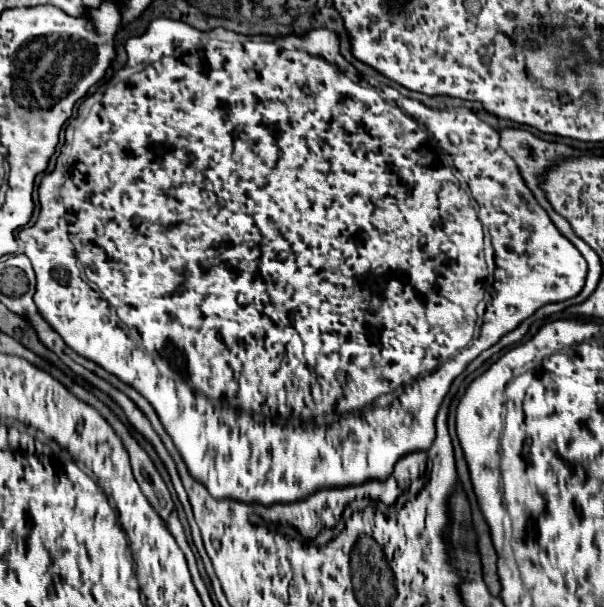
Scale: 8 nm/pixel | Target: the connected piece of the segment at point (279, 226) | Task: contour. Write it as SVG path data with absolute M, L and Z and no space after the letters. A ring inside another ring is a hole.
M158 18L158 20L154 20L154 22L152 22L152 24L150 24L150 26L148 26L148 30L146 30L146 34L143 34L143 35L141 35L141 36L136 36L136 37L132 37L132 38L129 38L129 39L128 39L128 40L127 40L127 41L126 41L126 43L125 43L125 50L126 50L126 53L127 53L127 57L128 57L128 59L127 59L127 62L126 62L126 64L125 64L125 65L124 65L124 67L123 67L123 68L121 68L121 69L120 69L120 70L118 70L118 71L117 71L117 72L115 72L115 73L114 73L114 74L113 74L113 76L112 76L112 79L111 79L111 80L110 80L110 81L108 81L108 82L107 82L107 83L108 83L108 84L103 84L103 85L101 85L101 86L99 86L99 87L98 87L98 89L97 89L97 91L96 91L96 92L95 92L95 93L94 93L94 94L92 94L92 95L89 95L89 96L87 96L87 97L86 97L86 98L85 98L85 99L84 99L84 100L83 100L83 102L82 102L82 104L81 104L81 105L80 105L80 107L79 107L79 110L78 110L78 114L77 114L77 116L76 116L76 117L75 117L75 118L73 118L73 119L71 119L71 121L70 121L70 124L69 124L69 125L68 125L68 126L67 126L67 128L66 128L66 132L65 132L65 139L66 139L66 140L65 140L65 143L64 143L64 145L63 145L63 146L62 146L62 149L61 149L61 154L60 154L60 155L59 155L59 157L58 157L58 159L57 159L57 164L56 164L56 166L55 166L55 170L54 170L54 171L53 171L53 172L52 172L52 173L51 173L51 174L48 174L48 175L46 175L46 176L45 176L45 177L44 177L44 178L43 178L43 180L42 180L42 182L41 182L41 184L40 184L40 186L39 186L39 190L38 190L38 194L39 194L39 201L40 201L40 206L41 206L41 208L40 208L40 216L38 216L38 220L36 220L36 224L34 224L34 226L32 226L32 228L22 228L22 232L20 232L20 240L22 240L22 242L24 242L24 254L26 254L26 256L28 256L28 258L30 258L30 262L32 262L32 266L34 266L34 272L36 272L36 280L38 280L38 284L36 284L36 294L34 294L34 302L36 302L36 306L38 306L38 310L40 310L40 314L42 314L42 318L44 318L44 320L46 320L46 322L48 322L48 324L50 324L50 326L52 326L52 328L54 328L54 330L56 330L56 332L58 332L58 334L60 334L60 336L62 336L62 340L64 340L64 342L66 342L66 346L70 346L70 348L72 348L72 350L74 350L74 352L76 352L76 354L80 354L80 356L82 356L82 358L86 358L86 360L92 360L92 362L96 362L96 364L98 364L98 366L102 366L102 368L104 368L104 370L106 370L106 372L110 372L110 374L114 374L114 376L116 376L116 378L120 378L120 380L122 380L122 382L124 382L124 384L128 384L128 386L132 386L132 388L134 388L134 390L136 390L136 392L140 392L140 394L142 394L142 396L144 396L144 398L146 398L146 400L148 400L148 402L150 402L150 404L152 404L152 408L154 408L154 410L156 410L156 414L158 414L158 418L160 418L160 422L162 422L162 426L164 426L164 430L166 430L166 432L168 432L168 434L170 434L170 438L172 438L172 440L174 440L174 444L176 444L176 448L178 448L178 450L180 450L180 454L182 454L182 458L184 458L184 462L186 462L186 466L188 466L188 470L190 470L190 472L192 472L192 476L196 476L196 480L200 480L200 482L202 482L202 484L204 484L204 486L206 486L206 488L208 488L208 492L210 492L210 494L212 494L212 496L214 496L214 498L232 498L232 500L238 500L238 502L248 502L248 504L250 504L250 502L258 502L258 504L264 504L264 506L270 506L270 504L288 504L288 502L298 502L298 500L304 500L304 498L306 498L306 496L310 496L310 494L312 494L312 492L316 492L316 490L322 490L322 488L342 488L342 486L356 486L356 484L362 484L362 482L366 482L366 480L386 480L386 478L388 478L388 476L390 476L390 474L392 474L392 468L394 468L394 464L396 464L396 462L398 462L398 460L400 460L400 458L402 458L402 456L406 456L406 454L412 454L412 452L424 452L424 450L428 450L428 448L430 448L430 446L432 446L432 442L434 442L434 436L436 436L436 428L434 428L434 418L436 418L436 412L438 412L438 408L440 408L440 404L442 404L442 400L444 400L444 396L446 396L446 392L448 392L448 388L450 388L450 384L452 384L452 380L454 380L454 378L456 378L456 376L458 376L458 374L462 374L462 370L464 370L464 368L466 368L466 366L468 366L468 362L470 362L470 360L474 360L474 358L476 358L476 356L480 356L480 354L482 354L482 352L484 352L484 350L488 350L488 348L490 348L490 346L494 346L494 344L496 344L496 342L498 342L498 340L500 340L500 338L502 338L502 336L504 336L504 334L508 334L508 332L512 332L512 330L514 330L514 328L516 328L516 326L520 326L520 324L522 324L522 322L524 322L524 320L526 320L526 318L530 318L530 316L532 316L532 314L534 314L534 312L536 312L536 310L538 310L538 308L540 308L540 306L544 306L544 304L550 304L550 302L562 302L562 300L568 300L568 298L574 298L574 296L576 296L576 294L578 294L578 292L580 292L580 290L582 290L582 288L584 288L584 280L586 280L586 270L588 270L588 266L586 266L586 260L584 260L584 258L582 258L582 254L580 254L580 252L578 252L578 250L576 250L576 248L574 248L574 244L570 244L570 240L568 240L568 238L564 238L564 236L562 236L562 234L560 234L560 232L558 232L558 228L556 228L556 226L554 226L554 224L552 224L552 220L550 220L550 218L548 218L548 214L546 214L546 210L544 210L544 208L542 208L542 206L540 206L540 204L538 204L538 202L536 202L536 198L534 198L534 194L532 194L532 190L530 190L530 188L528 188L528 186L526 186L526 182L524 182L524 180L522 180L522 176L520 176L520 170L518 170L518 166L516 166L516 162L514 162L514 160L512 160L512 158L510 158L510 156L508 156L508 154L506 154L506 152L504 152L504 148L502 148L502 146L500 146L500 134L498 134L498 132L496 132L496 130L494 130L494 128L490 128L490 126L488 126L488 124L486 124L486 122L482 122L482 120L480 120L480 118L478 118L478 116L476 116L476 114L474 114L474 112L470 112L470 110L466 110L466 108L460 108L460 110L430 110L430 108L426 108L426 106L424 106L424 104L420 104L420 102L418 102L418 100L410 100L410 98L406 98L406 96L402 96L402 94L400 94L400 92L399 92L399 91L398 91L398 90L397 90L397 89L396 89L396 88L394 88L394 87L392 87L392 86L389 86L389 85L386 85L386 84L384 84L384 83L382 83L382 82L381 82L381 81L379 81L379 80L378 80L378 79L376 79L376 78L375 78L375 77L364 77L364 76L362 76L362 75L361 75L361 74L360 74L360 73L359 73L359 72L358 72L358 71L357 71L357 70L356 70L356 69L355 69L355 68L354 68L354 66L352 66L352 64L348 64L348 62L346 62L346 60L344 60L344 58L342 58L342 54L340 54L340 48L338 48L338 36L336 36L336 34L334 34L334 32L330 32L330 30L326 30L326 28L320 28L320 30L310 30L310 32L308 32L308 34L306 34L306 36L294 36L294 34L290 34L290 36L281 36L281 37L277 37L277 38L271 38L271 37L269 37L269 36L265 36L265 35L255 35L255 36L244 36L244 35L239 35L239 34L236 34L236 33L234 33L234 32L232 32L232 31L229 31L229 30L226 30L226 29L225 29L225 28L222 28L222 27L218 27L218 28L215 28L215 29L214 29L214 30L211 30L211 31L208 31L208 32L200 32L200 30L196 30L196 28L192 28L192 26L188 26L188 24L184 24L184 22L176 22L176 20L168 20L168 18ZM344 92L350 92L350 98L352 98L352 102L354 102L354 100L356 100L356 106L354 106L354 104L352 104L352 106L350 106L350 102L348 102L348 100L346 100L346 98L344 98ZM452 138L458 138L458 140L460 140L460 142L458 142L458 144L454 144L454 142L452 142ZM453 162L454 162L454 168L456 168L456 170L458 170L458 172L460 172L460 174L462 174L462 176L464 176L464 178L466 178L466 182L468 182L468 186L470 186L470 190L472 190L472 197L471 197L471 193L470 193L470 191L469 191L469 190L468 190L468 188L467 188L467 186L466 186L466 184L465 184L465 185L464 185L464 184L463 184L463 183L461 183L461 182L460 182L460 181L459 181L459 180L458 180L458 178L456 178L456 176L454 176L454 173L453 173ZM473 198L474 198L474 200L476 200L476 202L478 202L478 206L480 206L480 210L478 210L478 209L475 209L475 208L474 208L474 204L472 204L472 199L473 199ZM482 227L483 227L483 233L484 233L484 228L486 228L486 229L488 229L488 232L490 232L490 236L492 236L492 243L491 243L491 244L492 244L492 246L494 246L494 260L496 260L496 270L494 270L494 282L492 282L492 284L490 284L490 282L488 282L488 280L486 280L486 278L488 278L488 270L486 270L486 262L484 262L484 248L482 248ZM388 392L396 392L396 394L394 394L394 400L392 400L392 402L390 402L390 404L388 404L388 406L378 406L378 404L374 404L374 406L370 406L370 408L364 408L364 406L368 406L368 404L372 404L372 402L374 402L374 400L376 400L376 398L378 398L378 396L382 396L382 394L388 394ZM288 424L296 424L296 428L292 428L292 430L296 430L296 432L286 432L286 430L288 430Z

